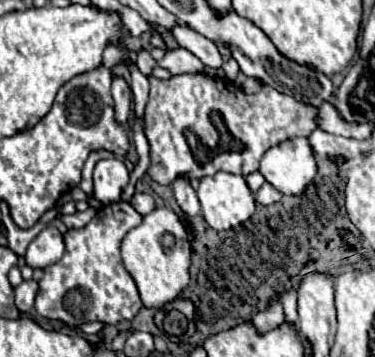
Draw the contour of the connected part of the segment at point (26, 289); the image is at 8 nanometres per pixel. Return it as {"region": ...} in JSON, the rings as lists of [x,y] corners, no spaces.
{"region":[[[22,281],[16,287],[16,307],[22,313],[30,313],[34,307],[34,297],[38,293],[38,283],[36,281]]]}

